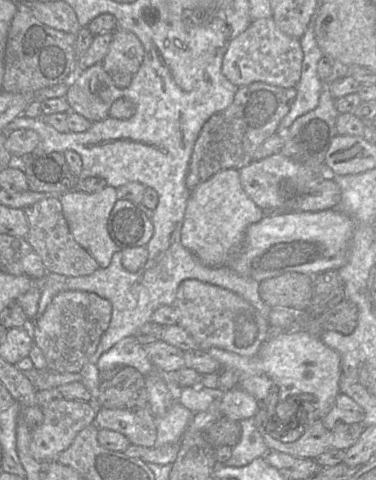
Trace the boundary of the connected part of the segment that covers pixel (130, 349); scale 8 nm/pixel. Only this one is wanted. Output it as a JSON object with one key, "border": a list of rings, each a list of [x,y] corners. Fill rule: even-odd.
{"border":[[[134,335],[127,336],[116,343],[100,357],[97,363],[100,372],[115,365],[133,367],[144,377],[154,370],[154,366],[147,357],[145,346],[140,344]]]}

